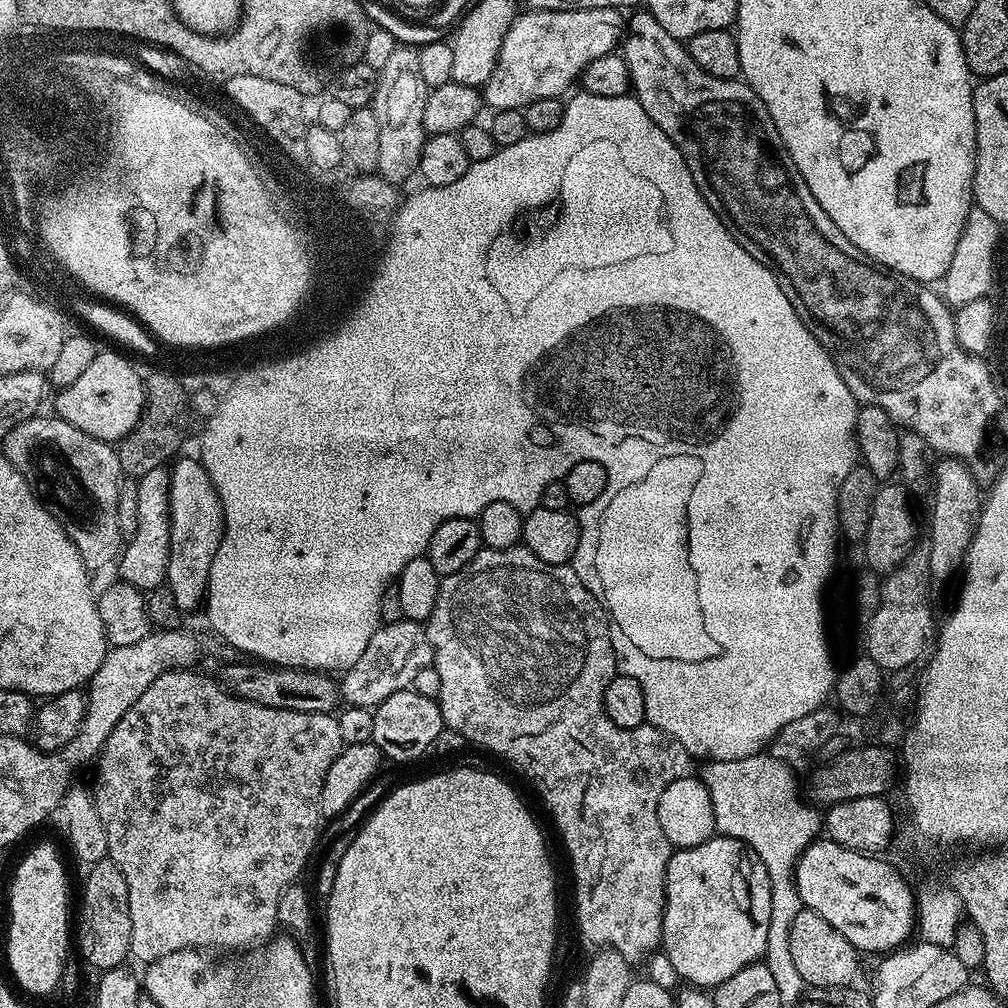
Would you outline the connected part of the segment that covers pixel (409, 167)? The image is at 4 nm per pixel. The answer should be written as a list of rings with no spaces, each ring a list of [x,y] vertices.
[[[397,46],[394,54],[390,54],[390,58],[387,59],[386,66],[382,66],[378,71],[377,90],[370,105],[378,118],[378,166],[376,172],[389,183],[400,186],[403,185],[403,180],[414,176],[420,166],[420,155],[426,139],[422,114],[426,111],[426,98],[430,90],[426,86],[425,80],[422,79],[422,74],[418,74],[418,51],[415,47]]]

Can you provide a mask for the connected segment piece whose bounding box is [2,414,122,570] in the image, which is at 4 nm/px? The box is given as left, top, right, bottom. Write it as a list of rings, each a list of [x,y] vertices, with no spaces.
[[[37,414],[14,426],[2,442],[2,455],[26,478],[36,497],[66,530],[89,570],[104,568],[122,551],[118,530],[118,490],[122,473],[116,448],[82,434],[55,414]]]

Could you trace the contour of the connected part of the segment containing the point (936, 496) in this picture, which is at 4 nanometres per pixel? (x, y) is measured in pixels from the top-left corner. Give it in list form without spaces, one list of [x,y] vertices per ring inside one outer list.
[[[944,458],[935,465],[934,491],[930,500],[932,513],[928,516],[926,547],[930,558],[930,574],[933,581],[940,582],[961,571],[972,534],[976,531],[976,519],[980,517],[982,490],[972,473],[959,460]]]

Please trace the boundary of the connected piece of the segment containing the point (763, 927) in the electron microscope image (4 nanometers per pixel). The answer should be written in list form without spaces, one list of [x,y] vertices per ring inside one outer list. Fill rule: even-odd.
[[[716,834],[711,840],[702,842],[693,848],[673,851],[666,866],[666,878],[664,879],[664,917],[662,918],[660,943],[662,952],[670,960],[681,981],[689,980],[692,983],[689,985],[700,990],[714,990],[719,984],[726,982],[726,978],[731,978],[732,975],[738,974],[738,970],[757,963],[763,957],[766,950],[766,930],[770,930],[770,878],[767,877],[766,868],[754,850],[748,848],[748,845],[740,840]]]

